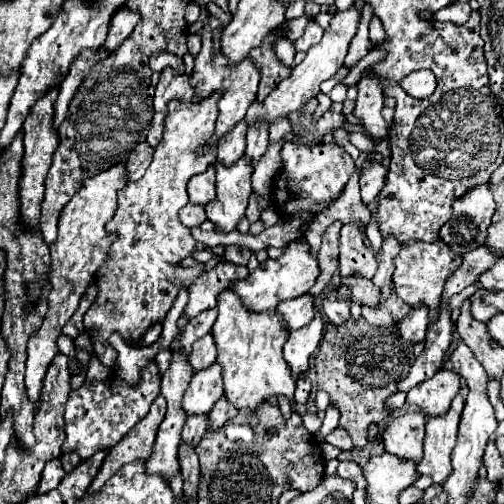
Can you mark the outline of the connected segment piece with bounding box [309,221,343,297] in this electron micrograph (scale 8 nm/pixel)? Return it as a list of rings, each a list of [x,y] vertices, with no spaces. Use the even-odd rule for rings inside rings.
[[[335,221],[327,227],[327,231],[323,233],[323,243],[321,243],[321,251],[319,251],[319,267],[321,267],[321,275],[317,277],[317,283],[311,287],[311,295],[317,297],[323,293],[323,289],[329,285],[331,275],[337,271],[339,267],[339,229],[341,229],[341,221]]]

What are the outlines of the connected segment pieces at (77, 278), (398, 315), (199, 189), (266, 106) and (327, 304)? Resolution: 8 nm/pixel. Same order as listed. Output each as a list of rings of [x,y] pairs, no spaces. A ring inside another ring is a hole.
[[[117,163],[105,171],[101,171],[95,177],[89,177],[83,181],[83,185],[75,191],[71,201],[63,207],[59,215],[59,235],[55,243],[49,245],[51,251],[51,267],[49,267],[49,283],[51,291],[47,295],[47,315],[43,319],[43,325],[35,333],[35,337],[29,339],[27,345],[27,371],[25,371],[25,385],[27,385],[27,397],[39,405],[39,393],[41,393],[41,381],[43,379],[31,379],[31,351],[49,351],[51,355],[57,353],[55,341],[61,335],[61,327],[69,321],[69,317],[75,313],[85,289],[93,281],[95,273],[103,265],[103,259],[107,257],[107,249],[111,241],[115,241],[115,233],[105,231],[105,223],[113,217],[117,209],[117,191],[127,185],[127,169],[125,163]],[[33,381],[33,383],[31,383]],[[39,381],[39,383],[37,383]]]
[[[391,293],[375,309],[367,309],[367,305],[365,305],[363,317],[367,319],[367,323],[379,325],[379,327],[393,327],[393,325],[397,325],[399,319],[403,319],[409,313],[409,309],[411,307],[405,301],[399,301],[399,297],[395,297],[395,293]]]
[[[211,165],[197,177],[191,177],[187,183],[187,193],[189,201],[195,205],[207,205],[211,199],[215,199],[215,167]]]
[[[349,7],[345,11],[339,11],[335,9],[333,11],[333,19],[321,39],[321,43],[317,43],[315,47],[311,47],[307,51],[307,57],[293,67],[291,75],[285,77],[271,93],[265,101],[253,101],[251,103],[251,109],[247,111],[245,119],[249,125],[253,125],[257,119],[265,119],[267,123],[271,123],[273,119],[277,117],[287,117],[291,111],[299,111],[309,99],[317,97],[319,95],[319,85],[327,79],[331,79],[341,67],[343,67],[343,59],[347,55],[347,49],[349,49],[349,43],[351,39],[355,37],[357,33],[357,25],[361,21],[361,13],[355,9],[355,7]]]
[[[331,291],[331,293],[325,293],[321,307],[323,307],[323,313],[327,315],[327,319],[329,319],[331,323],[339,325],[339,323],[343,323],[343,321],[347,321],[347,319],[351,317],[349,305],[351,305],[351,303],[347,303],[347,301],[339,301],[337,291]]]

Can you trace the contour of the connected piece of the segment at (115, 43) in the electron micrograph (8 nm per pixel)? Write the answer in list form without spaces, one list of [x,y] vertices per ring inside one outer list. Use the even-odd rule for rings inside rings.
[[[127,7],[119,9],[119,11],[111,17],[109,33],[107,33],[107,39],[105,39],[103,47],[105,47],[107,51],[115,51],[115,49],[127,39],[127,35],[135,29],[137,21],[139,21],[139,13],[127,9]]]

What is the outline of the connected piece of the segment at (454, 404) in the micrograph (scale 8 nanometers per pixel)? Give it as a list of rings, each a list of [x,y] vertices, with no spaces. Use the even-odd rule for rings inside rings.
[[[461,385],[459,393],[451,401],[449,413],[445,413],[443,417],[431,417],[425,425],[425,455],[421,463],[417,463],[417,471],[419,475],[431,475],[435,483],[441,483],[451,475],[451,451],[457,441],[457,429],[465,397],[467,385]]]

